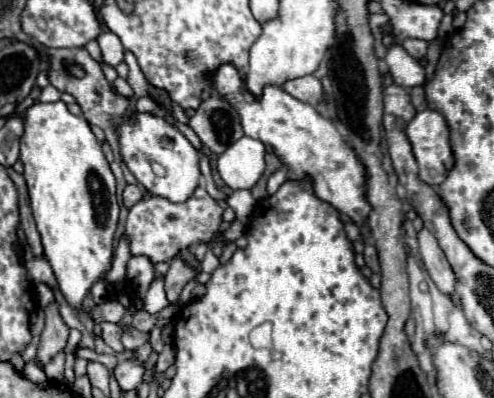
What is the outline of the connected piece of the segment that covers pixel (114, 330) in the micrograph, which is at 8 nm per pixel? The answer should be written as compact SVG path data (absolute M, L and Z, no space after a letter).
M101 322L101 328L103 328L103 340L105 344L109 344L115 352L121 352L123 350L123 344L121 344L121 326L119 324L111 324L111 322Z

